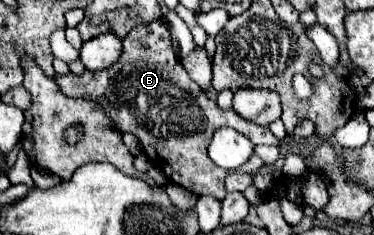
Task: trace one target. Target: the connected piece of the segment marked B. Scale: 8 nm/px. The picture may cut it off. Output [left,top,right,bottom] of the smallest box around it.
[57,20,281,200]

